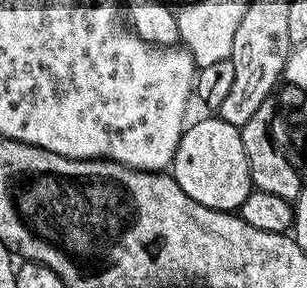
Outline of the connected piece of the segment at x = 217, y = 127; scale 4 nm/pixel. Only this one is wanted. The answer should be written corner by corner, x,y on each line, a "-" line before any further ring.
205,115
202,121
188,126
181,135
181,142
173,156
171,176
203,207
240,210
243,199
253,192
251,171
247,167
247,151
243,151
241,130
236,125
227,123
220,115

